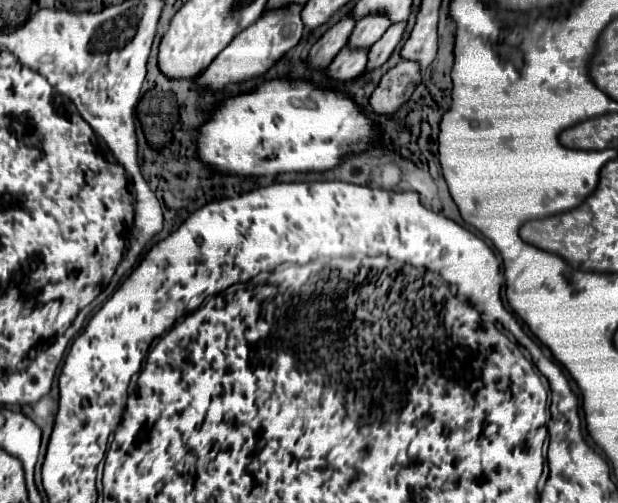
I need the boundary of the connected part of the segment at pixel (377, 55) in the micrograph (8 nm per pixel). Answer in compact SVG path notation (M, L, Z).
M405 22L389 26L389 30L387 30L387 32L369 48L365 72L371 72L371 70L375 70L375 68L381 68L381 66L387 62L387 58L389 58L391 52L395 50L397 42L401 40L403 30L405 30Z

